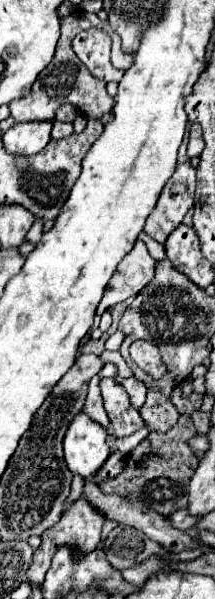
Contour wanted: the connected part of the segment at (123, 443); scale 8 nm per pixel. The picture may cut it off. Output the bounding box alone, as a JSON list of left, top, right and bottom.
[116,426,150,456]

